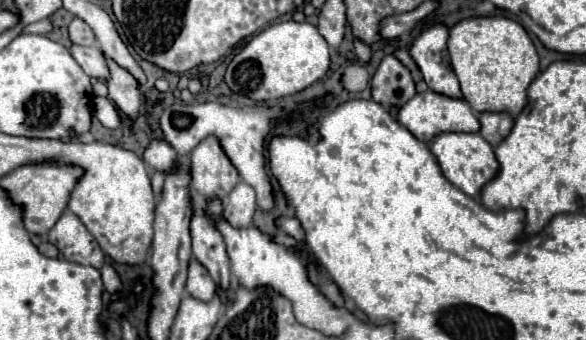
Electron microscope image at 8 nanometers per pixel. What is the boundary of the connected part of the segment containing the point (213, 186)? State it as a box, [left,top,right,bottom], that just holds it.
[190,136,238,200]

